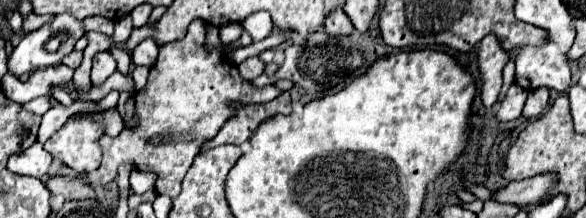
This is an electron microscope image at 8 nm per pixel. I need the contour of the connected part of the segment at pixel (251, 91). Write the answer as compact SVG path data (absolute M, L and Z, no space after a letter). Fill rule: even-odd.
M202 20L192 22L182 40L160 46L160 52L168 54L158 54L156 64L150 68L146 86L136 94L136 114L140 120L138 128L132 132L122 130L116 138L100 138L104 156L100 168L90 174L90 184L110 184L116 178L118 166L128 162L138 170L154 172L160 178L160 186L156 186L158 194L176 198L182 190L180 184L188 166L202 150L202 142L214 138L216 130L224 126L224 120L232 118L234 110L230 104L264 104L282 94L276 86L256 88L252 82L238 76L236 64L226 60L218 48L206 46Z

